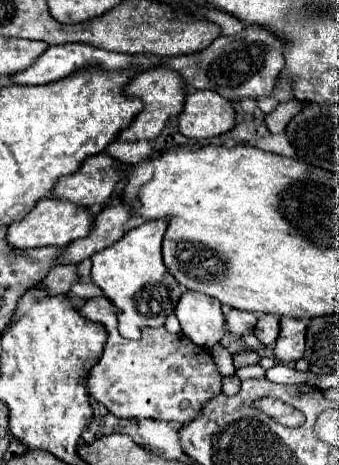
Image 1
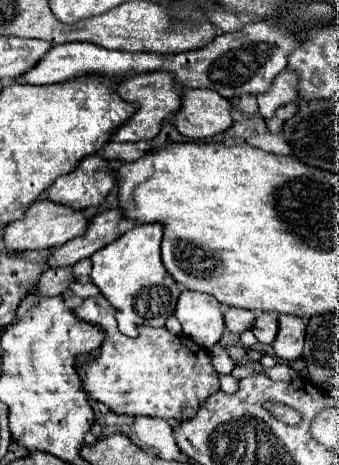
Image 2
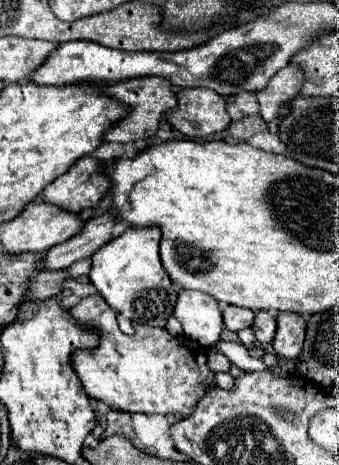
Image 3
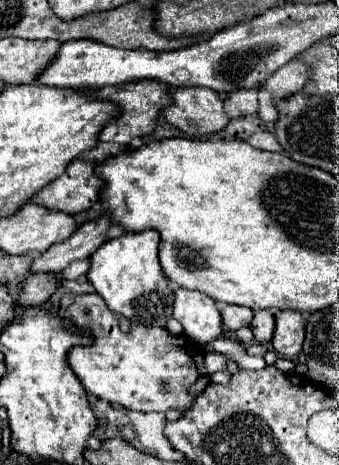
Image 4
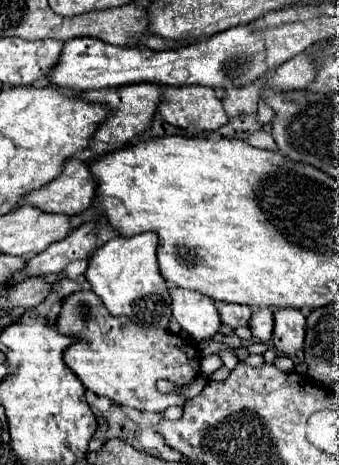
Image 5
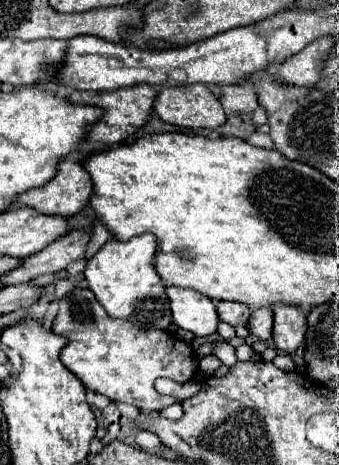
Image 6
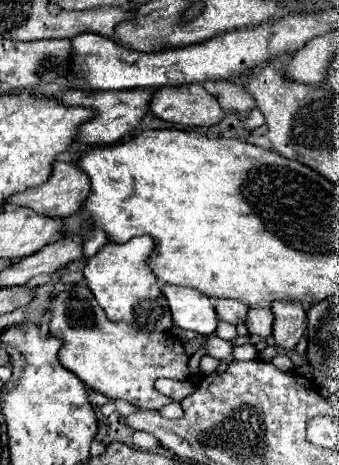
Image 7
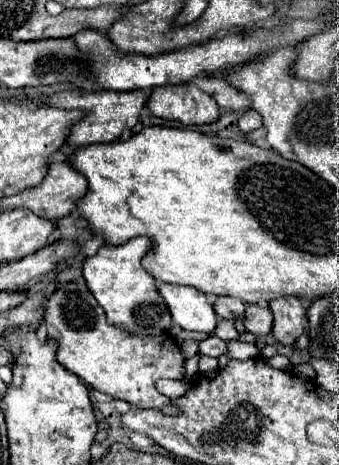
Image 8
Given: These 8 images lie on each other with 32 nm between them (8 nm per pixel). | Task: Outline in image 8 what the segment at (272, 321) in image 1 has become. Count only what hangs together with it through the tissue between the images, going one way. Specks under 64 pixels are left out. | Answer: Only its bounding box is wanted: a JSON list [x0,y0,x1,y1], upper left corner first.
[244,304,272,336]

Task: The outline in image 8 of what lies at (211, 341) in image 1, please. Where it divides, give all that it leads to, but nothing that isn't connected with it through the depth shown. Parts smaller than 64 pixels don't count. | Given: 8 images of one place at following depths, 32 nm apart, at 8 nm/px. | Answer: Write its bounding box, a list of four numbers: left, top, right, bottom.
[158,284,216,332]

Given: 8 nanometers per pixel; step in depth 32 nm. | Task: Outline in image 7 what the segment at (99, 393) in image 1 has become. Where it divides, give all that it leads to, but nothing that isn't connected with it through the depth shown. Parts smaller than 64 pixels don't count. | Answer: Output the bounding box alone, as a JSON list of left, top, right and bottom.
[48,284,188,410]

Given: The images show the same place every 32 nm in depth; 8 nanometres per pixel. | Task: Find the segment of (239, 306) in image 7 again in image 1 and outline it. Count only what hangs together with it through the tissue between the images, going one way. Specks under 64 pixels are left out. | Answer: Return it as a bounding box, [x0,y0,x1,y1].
[226,310,256,336]

